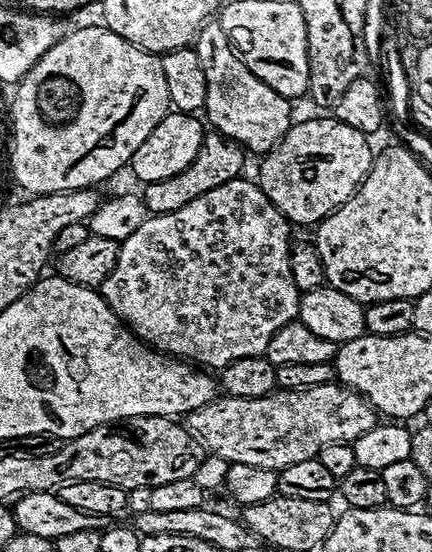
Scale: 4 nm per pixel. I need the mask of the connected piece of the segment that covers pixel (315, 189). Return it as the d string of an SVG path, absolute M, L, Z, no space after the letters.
M328 118L328 120L303 120L292 123L291 129L279 139L278 144L262 157L259 164L259 176L257 183L261 191L281 210L281 214L292 225L311 224L318 225L319 221L336 208L340 208L367 177L367 171L371 168L373 151L366 135L353 126L345 126L340 120Z

